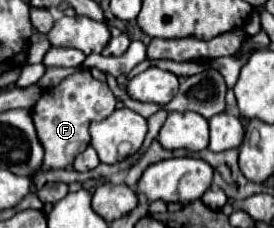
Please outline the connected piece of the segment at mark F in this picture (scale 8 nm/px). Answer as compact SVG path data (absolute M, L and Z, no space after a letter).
M72 73L60 85L44 91L42 99L32 109L32 119L38 131L38 139L44 145L44 165L46 169L64 169L74 163L74 157L80 155L90 145L90 123L106 119L116 109L116 97L110 87L102 81L96 81L90 73Z

